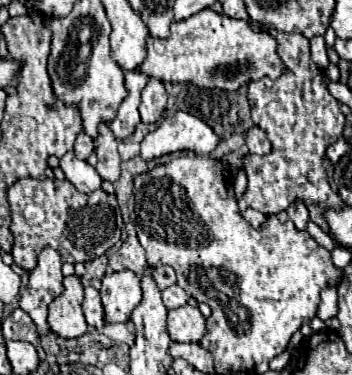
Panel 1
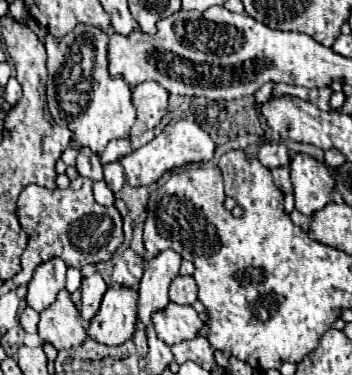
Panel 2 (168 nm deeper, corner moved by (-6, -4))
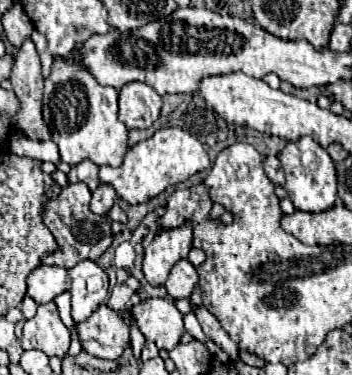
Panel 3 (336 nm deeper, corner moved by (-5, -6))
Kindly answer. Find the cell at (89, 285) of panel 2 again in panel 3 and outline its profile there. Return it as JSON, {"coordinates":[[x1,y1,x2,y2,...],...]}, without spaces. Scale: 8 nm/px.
{"coordinates":[[81,260,69,270,71,278,71,316,79,324,87,320,109,296,109,276,93,260]]}

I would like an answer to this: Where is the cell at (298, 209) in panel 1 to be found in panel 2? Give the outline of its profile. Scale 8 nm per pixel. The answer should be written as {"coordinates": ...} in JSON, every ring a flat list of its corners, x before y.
{"coordinates":[[296,154,290,162,290,176,298,212,312,216,328,204,330,192,334,188,334,178,324,164,306,154]]}

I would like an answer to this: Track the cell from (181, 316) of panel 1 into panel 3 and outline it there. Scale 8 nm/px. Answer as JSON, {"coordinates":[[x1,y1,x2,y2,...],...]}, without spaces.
{"coordinates":[[167,298,141,300,129,310,117,310,117,314,123,320,131,316,145,340,155,342,157,348,173,350,183,336,183,314]]}

